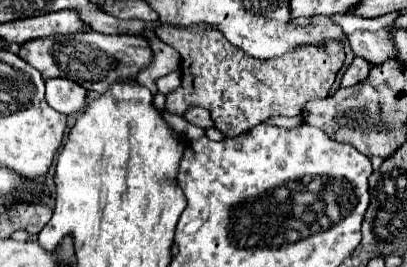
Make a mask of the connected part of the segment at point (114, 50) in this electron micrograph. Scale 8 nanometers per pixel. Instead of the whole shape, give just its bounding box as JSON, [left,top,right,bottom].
[19,32,153,94]

